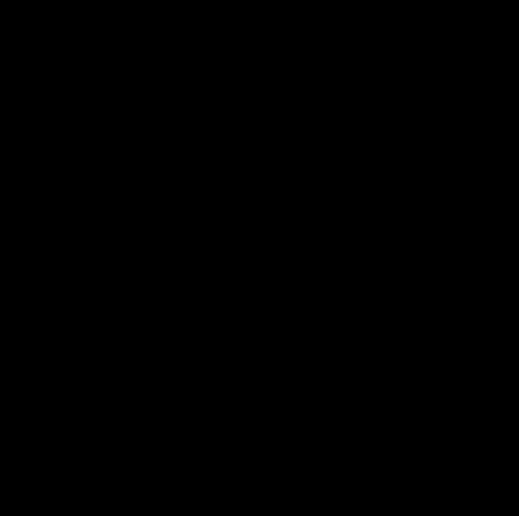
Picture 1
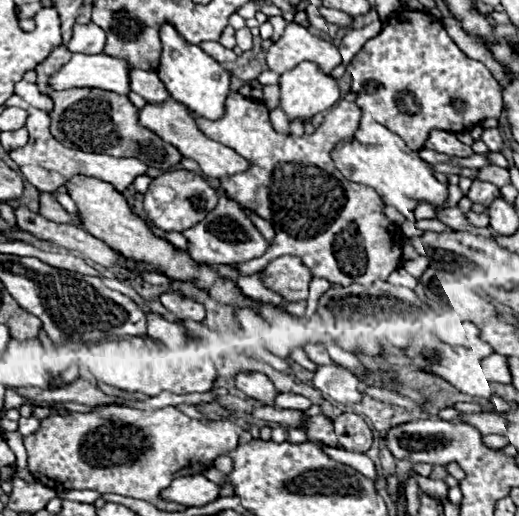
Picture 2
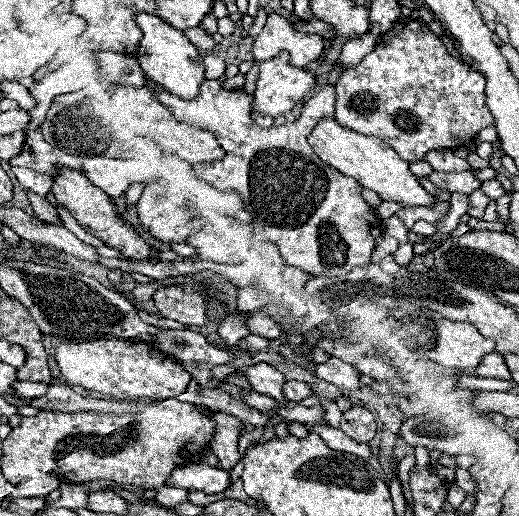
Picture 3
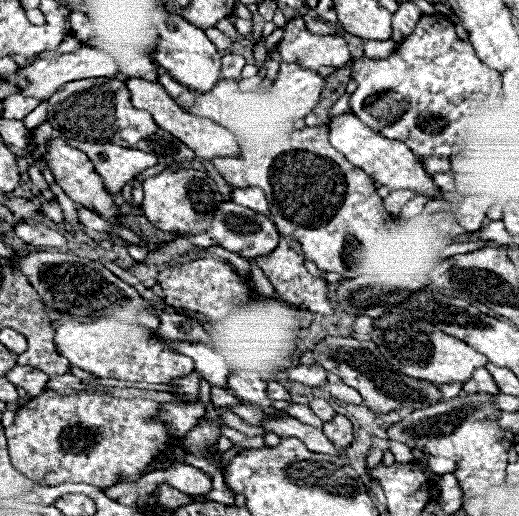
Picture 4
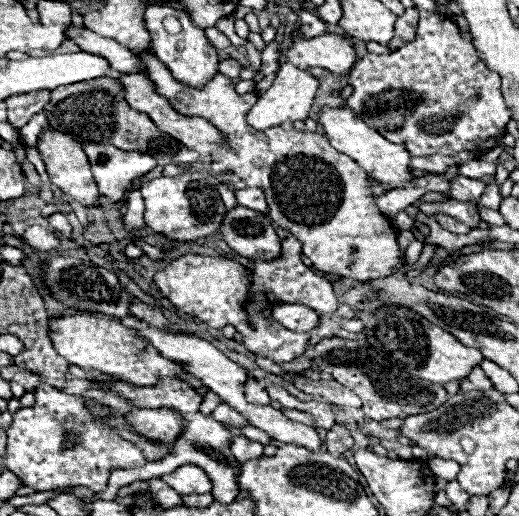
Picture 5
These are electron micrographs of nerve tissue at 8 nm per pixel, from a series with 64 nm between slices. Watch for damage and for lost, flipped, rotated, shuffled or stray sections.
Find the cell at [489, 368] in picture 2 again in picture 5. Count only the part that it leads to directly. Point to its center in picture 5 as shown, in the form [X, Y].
[477, 381]

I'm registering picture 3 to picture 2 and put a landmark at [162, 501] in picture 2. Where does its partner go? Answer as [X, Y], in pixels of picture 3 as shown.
[167, 489]

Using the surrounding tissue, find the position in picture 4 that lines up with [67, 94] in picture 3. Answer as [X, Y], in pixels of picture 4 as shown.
[72, 79]

